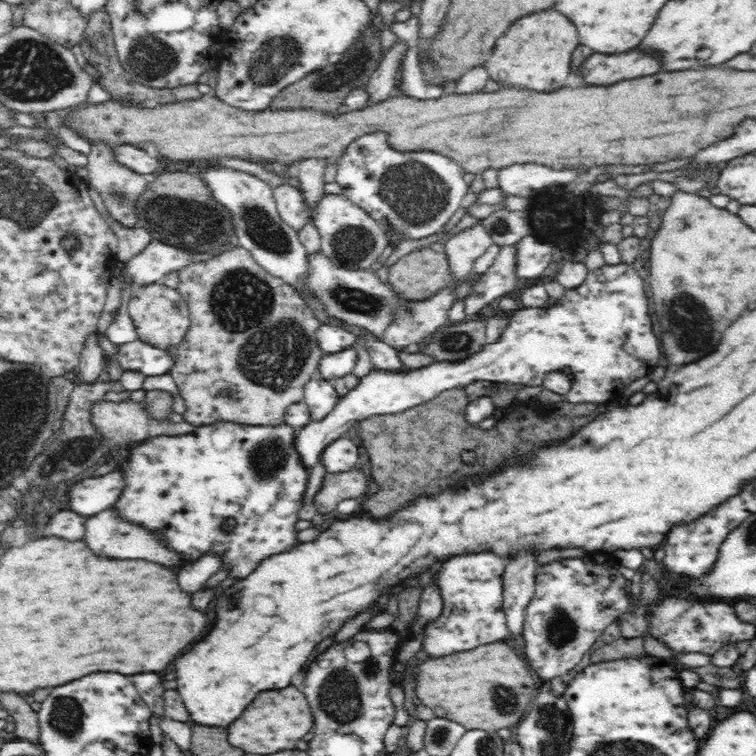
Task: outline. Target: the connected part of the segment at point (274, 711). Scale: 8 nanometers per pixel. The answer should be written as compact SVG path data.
M290 686L276 692L260 692L256 700L246 708L244 716L240 716L240 720L234 720L232 728L228 728L228 742L250 754L272 754L280 750L292 750L296 742L312 730L312 724L314 718L310 706L298 688Z

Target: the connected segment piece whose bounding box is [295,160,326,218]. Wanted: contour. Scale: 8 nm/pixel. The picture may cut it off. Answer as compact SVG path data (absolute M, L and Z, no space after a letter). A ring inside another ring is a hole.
M304 160L295 166L298 172L295 177L300 181L303 197L311 207L311 218L324 194L324 166L326 162L322 160Z

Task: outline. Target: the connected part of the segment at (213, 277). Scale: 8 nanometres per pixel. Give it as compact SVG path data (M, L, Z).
M233 246L231 250L224 250L220 255L212 258L214 260L202 260L198 264L188 266L186 270L178 272L179 283L177 291L182 295L184 302L189 308L189 317L191 324L185 334L183 342L177 345L178 354L175 356L176 364L169 374L172 376L175 385L174 388L179 392L186 405L186 411L183 418L190 424L214 424L214 423L236 423L246 426L251 425L282 425L285 422L285 414L288 408L304 400L304 390L306 382L316 376L320 360L326 358L327 353L321 351L316 339L316 332L322 321L312 312L312 309L305 303L305 299L297 294L294 287L286 284L281 278L269 273L262 268L252 256L252 253L240 246Z

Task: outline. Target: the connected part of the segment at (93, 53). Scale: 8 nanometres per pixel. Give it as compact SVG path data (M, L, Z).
M97 9L95 13L90 14L87 18L85 33L83 34L79 45L86 60L96 70L101 72L99 78L100 86L110 94L112 99L121 98L121 100L132 100L133 102L156 102L160 98L162 102L182 102L182 100L194 100L202 95L198 91L198 84L187 84L184 87L167 88L167 90L155 89L144 86L135 80L132 80L130 73L121 65L115 42L113 41L113 30L111 29L111 20L107 9Z

